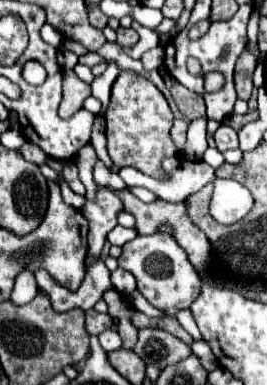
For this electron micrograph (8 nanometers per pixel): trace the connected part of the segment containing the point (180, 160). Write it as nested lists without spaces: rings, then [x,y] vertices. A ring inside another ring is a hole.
[[[183,154],[165,158],[163,172],[165,178],[153,178],[135,168],[119,170],[127,186],[145,186],[157,198],[170,203],[183,202],[187,196],[199,192],[205,184],[215,182],[215,170],[209,164],[201,160],[189,160]]]

